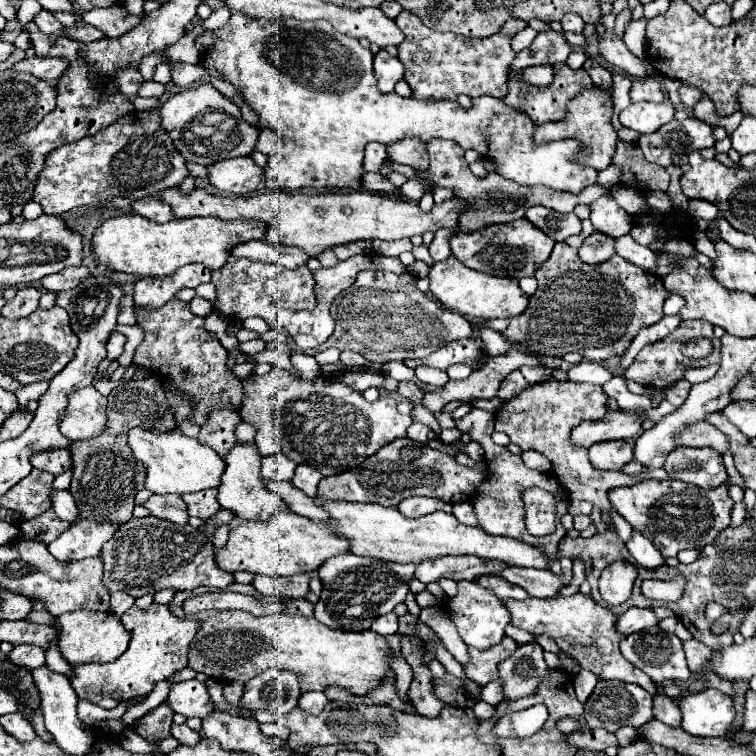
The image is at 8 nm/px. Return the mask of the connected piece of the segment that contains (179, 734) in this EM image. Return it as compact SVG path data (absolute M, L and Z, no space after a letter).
M182 724L182 726L172 726L172 736L180 742L180 744L186 744L186 746L196 746L198 742L200 742L200 732L196 732L196 730L192 730L192 728L188 728L186 724Z

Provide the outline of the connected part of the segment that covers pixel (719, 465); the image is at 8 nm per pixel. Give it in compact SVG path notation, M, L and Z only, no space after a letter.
M676 448L668 454L664 468L670 472L670 478L700 488L716 488L726 484L728 478L722 456L712 448Z

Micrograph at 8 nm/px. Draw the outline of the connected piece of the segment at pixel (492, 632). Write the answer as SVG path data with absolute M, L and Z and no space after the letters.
M458 582L458 594L446 602L446 614L456 624L460 638L478 650L488 650L504 638L504 628L510 624L510 612L492 592L476 586L474 582Z

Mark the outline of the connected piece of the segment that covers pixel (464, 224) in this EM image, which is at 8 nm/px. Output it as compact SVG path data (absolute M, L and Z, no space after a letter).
M440 138L428 140L428 154L430 154L428 172L432 174L432 182L436 186L450 188L454 192L454 196L464 202L464 212L460 214L460 220L458 220L460 232L476 232L476 230L484 230L492 224L520 220L520 218L524 218L524 212L534 204L546 204L560 212L572 212L576 204L590 205L610 191L609 188L594 184L585 188L581 194L574 195L562 192L562 190L554 190L554 188L544 188L544 186L532 186L532 188L520 186L516 182L502 178L500 174L480 178L470 172L468 164L464 160L464 150L452 140L440 140Z

